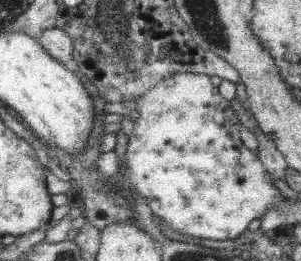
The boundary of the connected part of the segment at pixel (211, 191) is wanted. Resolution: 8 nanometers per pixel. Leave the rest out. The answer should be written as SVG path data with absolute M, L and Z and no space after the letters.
M178 73L172 74L171 77L166 77L162 81L155 83L153 89L148 89L137 101L133 101L135 111L138 117L132 121L134 128L132 134L127 137L128 143L126 147L126 159L124 159L124 167L126 167L126 174L118 173L118 177L112 180L114 191L122 193L124 197L133 200L134 197L140 197L146 201L146 205L152 210L152 216L155 217L160 224L166 225L174 231L180 231L182 235L190 235L199 239L214 239L214 241L221 241L225 243L228 240L238 238L241 232L244 232L248 224L254 220L260 220L271 208L274 208L282 199L280 191L270 185L272 179L268 175L268 171L258 157L254 157L240 141L238 137L238 121L233 115L232 109L229 107L229 101L222 98L220 91L209 81L208 74L204 73Z

